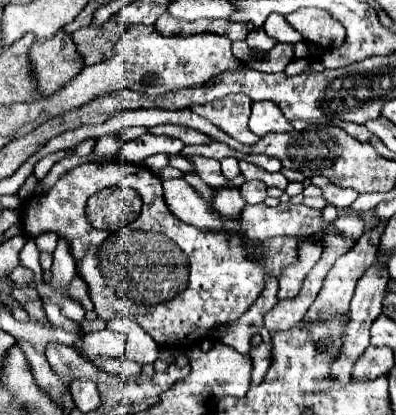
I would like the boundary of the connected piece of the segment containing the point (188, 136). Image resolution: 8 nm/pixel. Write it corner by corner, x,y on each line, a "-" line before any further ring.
154,126
150,128
152,134
162,134
162,136
176,136
180,138
184,144
208,144
210,138
198,130
192,130
192,128
184,128
184,126

